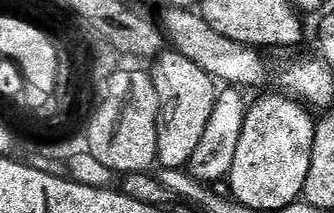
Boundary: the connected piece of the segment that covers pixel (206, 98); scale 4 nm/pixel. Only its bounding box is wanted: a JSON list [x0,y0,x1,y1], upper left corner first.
[151,48,219,171]

